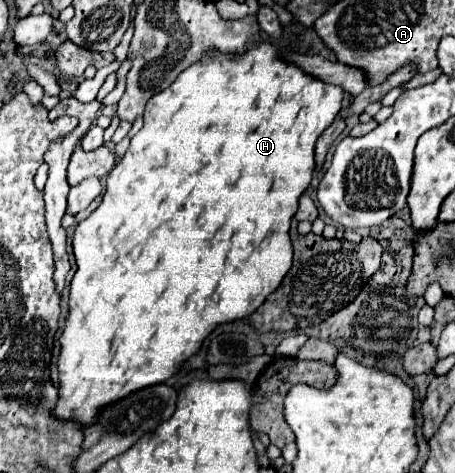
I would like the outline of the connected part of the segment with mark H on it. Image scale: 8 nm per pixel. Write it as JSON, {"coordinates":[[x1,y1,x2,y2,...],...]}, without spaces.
{"coordinates":[[261,43,259,47,251,47,247,55,237,59,229,59,227,55,211,55,203,63,195,63,179,75,179,79,159,95,153,95,145,107,145,123,141,131,131,139,131,145,119,165,107,175,107,191,103,195,101,205,77,225,73,239,75,239,75,259,77,259,77,273,71,281,69,289,69,315,65,319,65,327,61,333,61,353,59,353,59,401,51,409,51,415,65,421,79,421,81,425,93,423,95,415,109,403,121,401,127,395,165,383,173,377,185,359,197,355,205,337,219,325,241,321,249,317,269,293,273,293,279,283,283,281,285,273,291,269,293,249,289,239,289,225,297,211,297,201,301,193,309,187,311,175,315,169,315,141,325,131,331,121,337,117,341,109,343,89,337,85,323,83,311,75,305,75,293,63,287,63,279,57,279,49,271,43]]}

